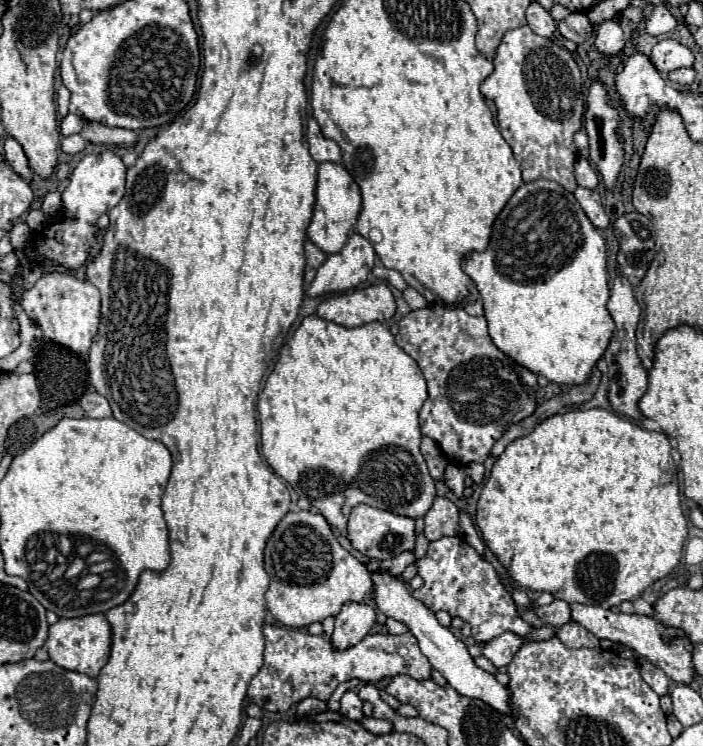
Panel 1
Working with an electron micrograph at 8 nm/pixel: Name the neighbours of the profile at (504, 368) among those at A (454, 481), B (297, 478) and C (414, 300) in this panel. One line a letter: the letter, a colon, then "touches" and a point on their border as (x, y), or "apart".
A: touches (456, 464)
B: touches (423, 377)
C: touches (419, 308)

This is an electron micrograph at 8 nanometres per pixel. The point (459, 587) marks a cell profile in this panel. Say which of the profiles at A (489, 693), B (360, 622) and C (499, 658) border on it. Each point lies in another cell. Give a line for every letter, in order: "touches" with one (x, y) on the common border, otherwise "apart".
A: touches (421, 602)
B: apart
C: touches (502, 634)

